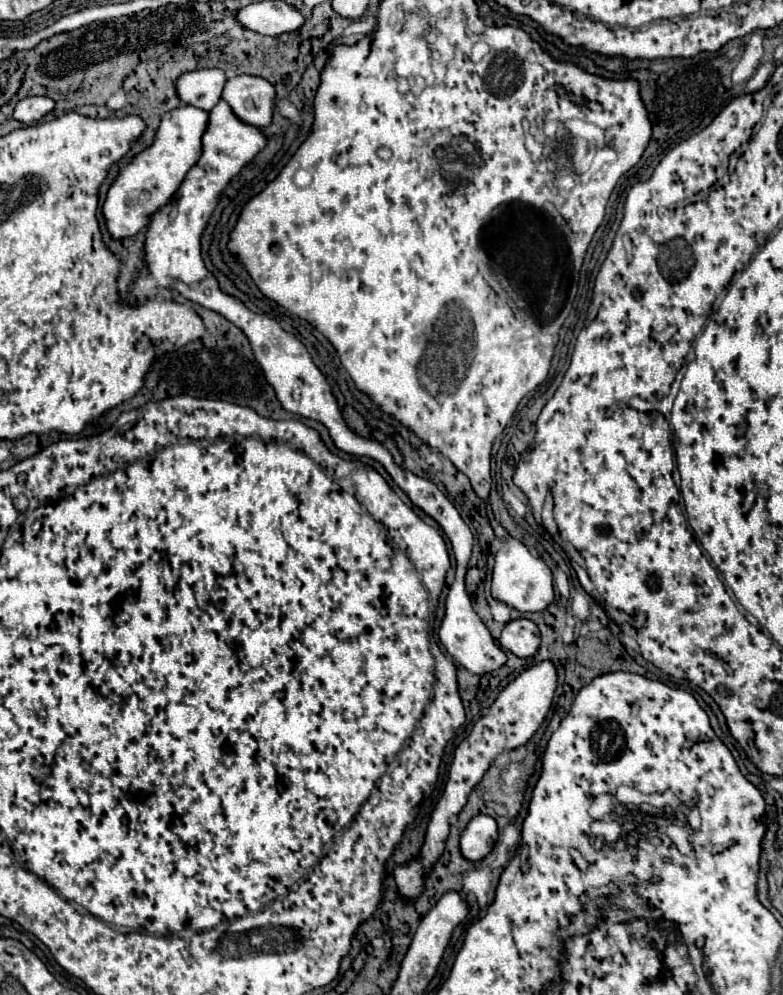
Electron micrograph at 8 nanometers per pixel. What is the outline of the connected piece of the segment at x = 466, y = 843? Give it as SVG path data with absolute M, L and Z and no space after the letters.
M476 815L462 833L460 847L462 855L470 861L484 859L498 839L496 819L490 815Z

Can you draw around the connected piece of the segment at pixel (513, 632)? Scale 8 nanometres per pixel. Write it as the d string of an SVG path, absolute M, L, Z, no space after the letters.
M514 619L504 627L500 645L516 657L532 657L540 645L540 631L530 619Z

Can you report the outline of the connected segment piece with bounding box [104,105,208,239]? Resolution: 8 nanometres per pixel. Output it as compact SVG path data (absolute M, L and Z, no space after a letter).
M180 105L178 109L172 109L162 117L154 143L122 169L122 173L108 191L104 203L104 217L108 231L114 239L136 235L138 231L148 227L150 217L158 209L172 201L186 173L198 163L202 155L202 133L206 131L206 125L208 113L192 105Z

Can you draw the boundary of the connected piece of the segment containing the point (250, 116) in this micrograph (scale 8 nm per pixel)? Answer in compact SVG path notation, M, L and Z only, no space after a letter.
M238 75L228 79L222 99L228 101L232 111L250 125L266 127L272 123L276 89L262 77Z

